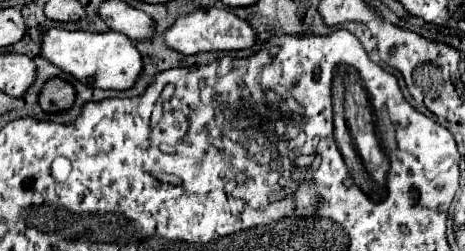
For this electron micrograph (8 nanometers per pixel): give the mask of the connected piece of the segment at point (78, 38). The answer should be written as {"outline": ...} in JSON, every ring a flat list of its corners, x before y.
{"outline":[[50,28,42,32,40,38,40,54,54,66,62,68,64,72,72,74,76,80,92,86,92,88,112,88,112,90,126,90,132,88,140,70,142,58,136,50,134,42,120,32,104,32,94,34,86,30,64,30,64,28]]}

